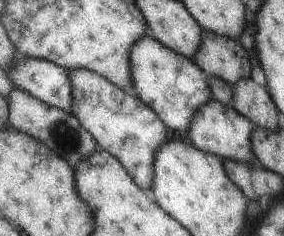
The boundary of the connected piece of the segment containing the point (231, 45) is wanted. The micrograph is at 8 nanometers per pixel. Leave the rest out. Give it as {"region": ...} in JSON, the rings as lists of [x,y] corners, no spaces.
{"region":[[[202,28],[202,48],[195,54],[193,60],[208,74],[208,76],[217,76],[231,85],[234,85],[235,82],[238,82],[240,79],[247,79],[251,76],[252,64],[240,40],[220,36],[204,28]]]}

